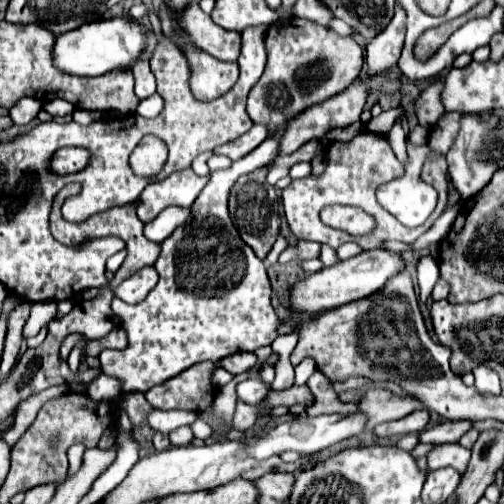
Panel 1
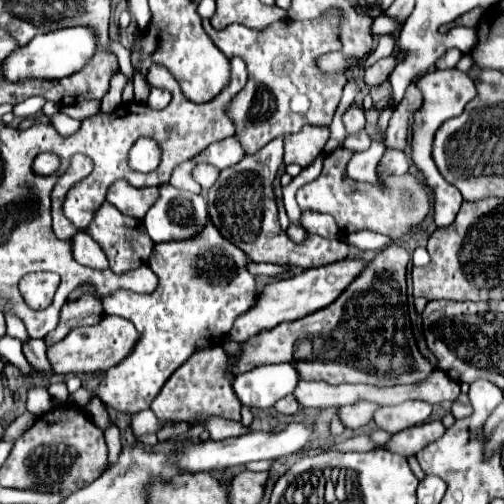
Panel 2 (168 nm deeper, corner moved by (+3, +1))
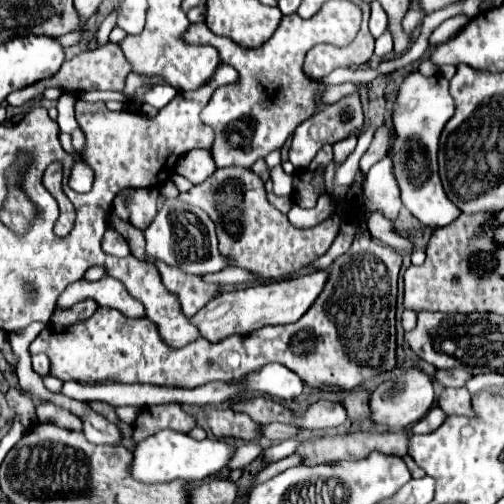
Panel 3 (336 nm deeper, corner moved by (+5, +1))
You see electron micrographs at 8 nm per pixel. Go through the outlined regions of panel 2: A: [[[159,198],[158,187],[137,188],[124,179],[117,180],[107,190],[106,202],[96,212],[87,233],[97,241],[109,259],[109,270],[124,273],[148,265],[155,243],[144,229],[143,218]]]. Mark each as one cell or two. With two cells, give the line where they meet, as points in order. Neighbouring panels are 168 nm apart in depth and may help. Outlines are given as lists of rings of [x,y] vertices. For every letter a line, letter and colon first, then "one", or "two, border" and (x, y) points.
A: two, border (106, 202), (110, 202), (124, 214), (141, 220)

